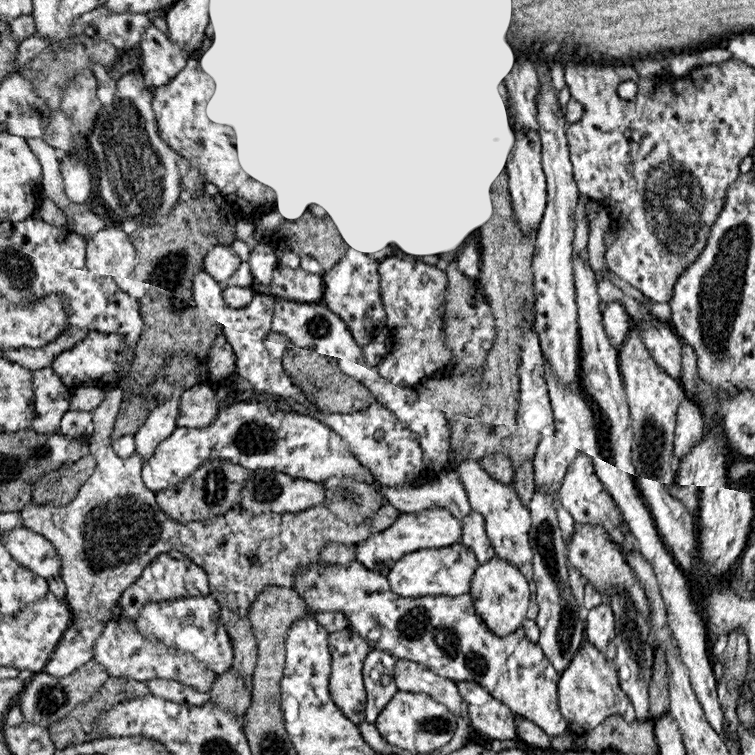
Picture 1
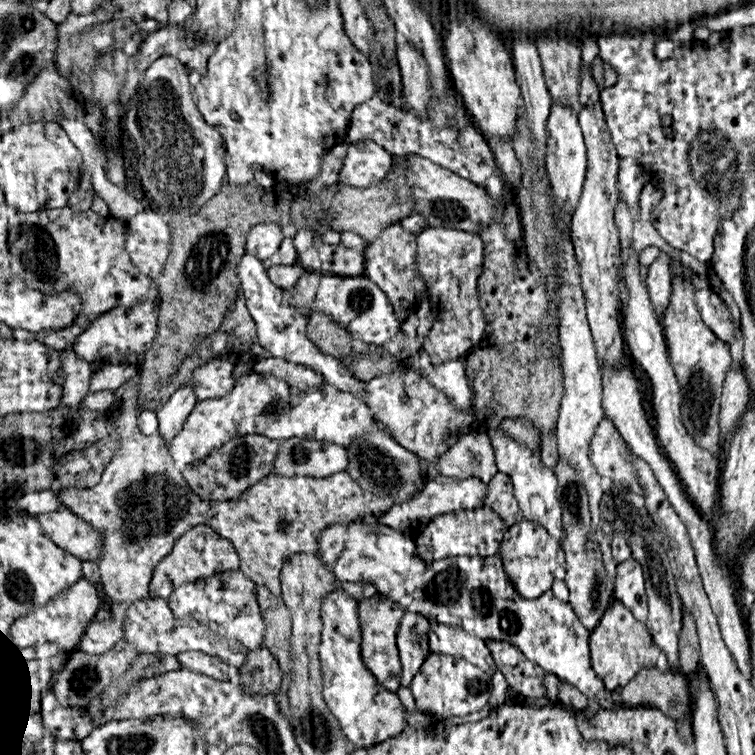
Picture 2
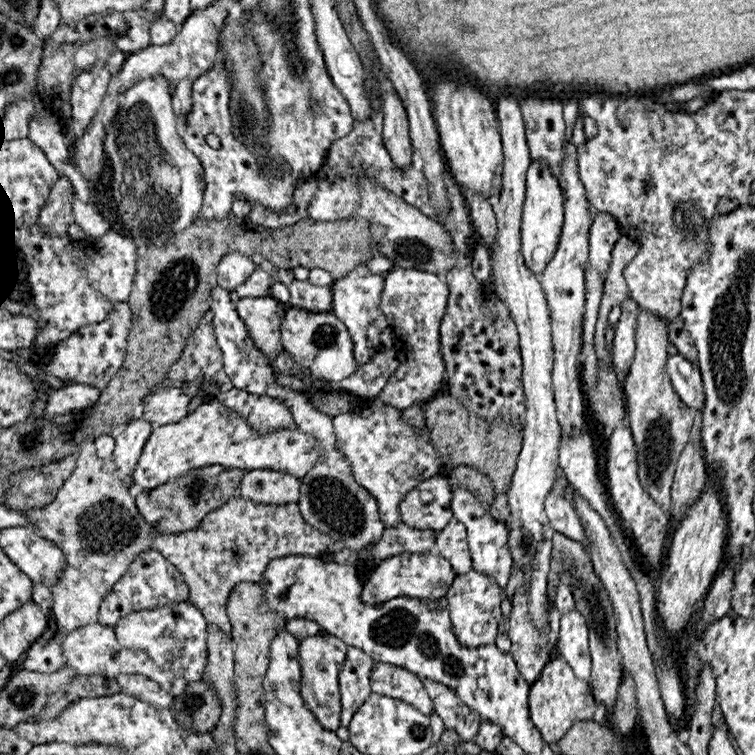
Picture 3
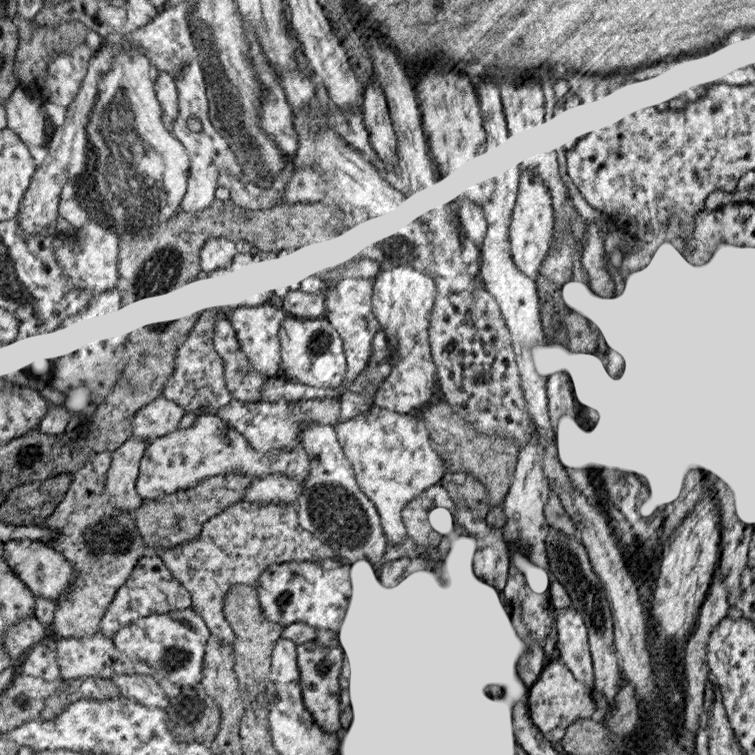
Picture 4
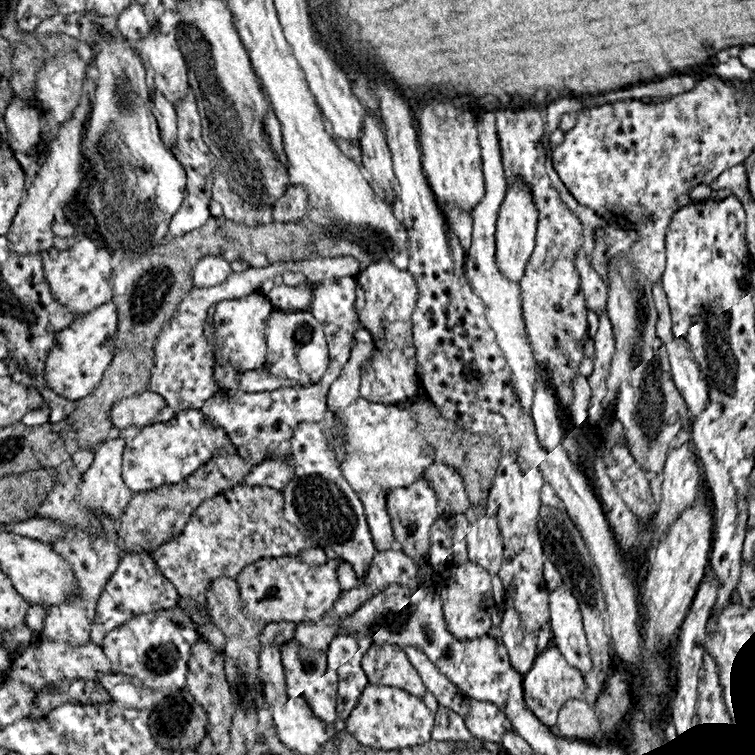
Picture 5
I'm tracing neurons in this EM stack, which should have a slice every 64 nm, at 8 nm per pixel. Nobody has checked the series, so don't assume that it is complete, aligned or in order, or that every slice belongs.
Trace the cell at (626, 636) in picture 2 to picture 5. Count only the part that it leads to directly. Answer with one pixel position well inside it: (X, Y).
(547, 688)

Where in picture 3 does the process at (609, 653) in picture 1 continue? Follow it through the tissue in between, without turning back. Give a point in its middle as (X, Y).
(572, 646)

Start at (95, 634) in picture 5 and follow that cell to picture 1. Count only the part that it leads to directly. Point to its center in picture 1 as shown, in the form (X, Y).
(171, 576)

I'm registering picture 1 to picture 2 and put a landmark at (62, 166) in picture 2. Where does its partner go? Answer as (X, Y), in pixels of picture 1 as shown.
(20, 180)

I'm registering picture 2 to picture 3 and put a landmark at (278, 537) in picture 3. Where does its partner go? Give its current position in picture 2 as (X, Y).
(322, 504)

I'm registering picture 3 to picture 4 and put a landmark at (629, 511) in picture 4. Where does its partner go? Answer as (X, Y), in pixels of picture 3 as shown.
(627, 513)

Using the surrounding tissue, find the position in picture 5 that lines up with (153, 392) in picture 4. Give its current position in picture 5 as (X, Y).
(142, 384)

